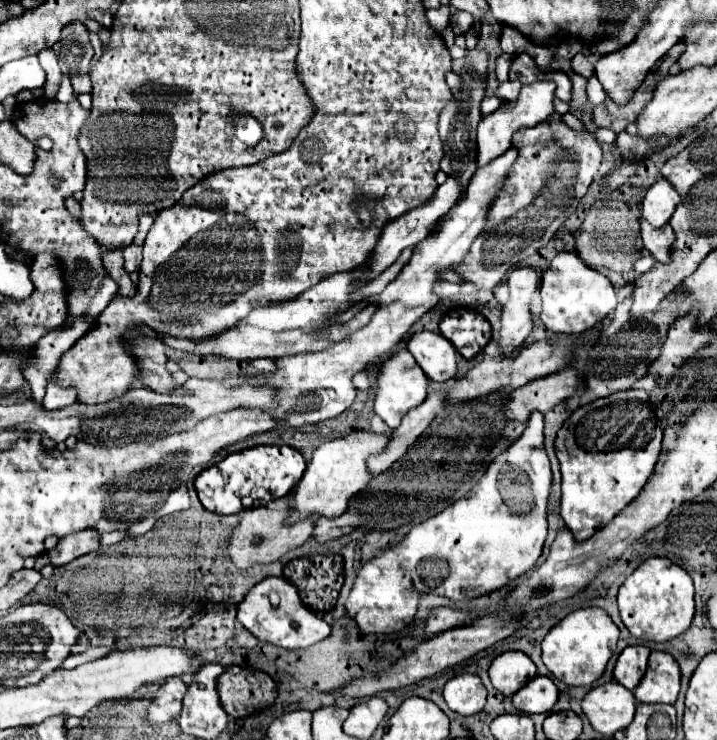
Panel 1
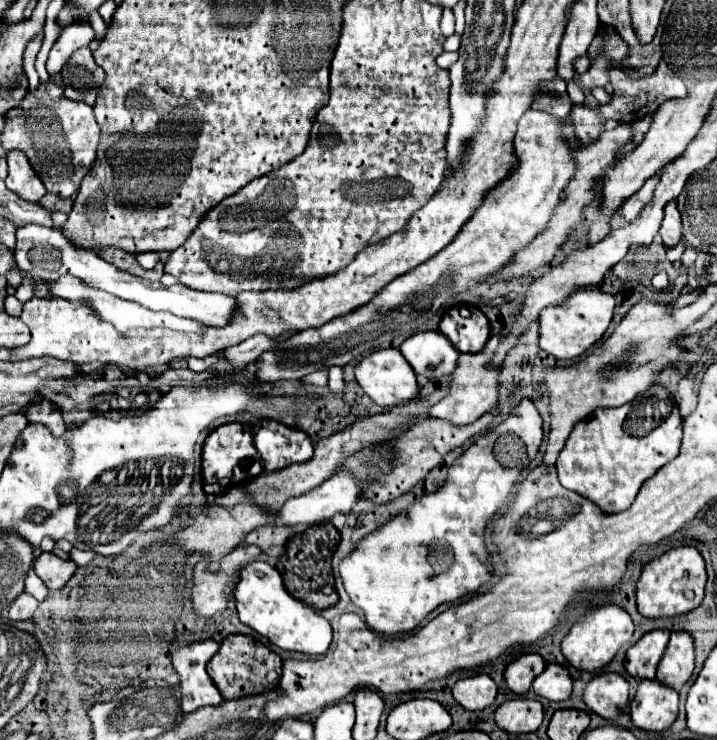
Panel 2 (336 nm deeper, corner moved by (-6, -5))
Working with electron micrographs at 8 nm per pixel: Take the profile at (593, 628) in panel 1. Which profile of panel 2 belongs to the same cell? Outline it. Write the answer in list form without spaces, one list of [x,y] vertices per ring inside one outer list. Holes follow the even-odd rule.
[[[602,605],[602,607],[596,607],[596,609],[588,611],[584,617],[580,617],[572,625],[568,635],[562,639],[562,653],[566,655],[570,665],[574,665],[576,669],[598,671],[598,669],[602,669],[604,665],[608,665],[612,661],[612,657],[616,655],[616,651],[624,643],[630,641],[632,633],[634,633],[634,623],[622,607]]]

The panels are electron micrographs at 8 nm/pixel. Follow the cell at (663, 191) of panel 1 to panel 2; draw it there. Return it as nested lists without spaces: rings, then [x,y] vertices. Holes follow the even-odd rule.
[[[674,201],[666,205],[666,215],[660,227],[660,239],[664,247],[676,247],[682,239],[682,221],[680,221],[680,211]]]

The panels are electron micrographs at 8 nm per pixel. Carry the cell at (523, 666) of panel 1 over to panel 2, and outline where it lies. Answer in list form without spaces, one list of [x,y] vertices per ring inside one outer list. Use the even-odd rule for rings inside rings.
[[[522,653],[506,667],[504,679],[516,695],[524,695],[530,691],[532,681],[544,671],[544,667],[546,661],[538,653]]]

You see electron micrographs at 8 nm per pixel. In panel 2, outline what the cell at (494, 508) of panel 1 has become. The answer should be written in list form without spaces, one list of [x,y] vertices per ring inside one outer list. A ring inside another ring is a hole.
[[[522,399],[512,413],[486,435],[478,437],[448,469],[448,477],[434,493],[418,497],[406,511],[392,517],[370,535],[358,541],[358,545],[340,563],[340,577],[352,603],[364,611],[366,623],[382,635],[406,633],[418,627],[438,605],[456,601],[462,595],[478,591],[478,587],[490,579],[490,557],[484,547],[484,529],[492,515],[508,499],[514,481],[520,477],[526,461],[536,457],[542,443],[542,417],[530,399]]]

